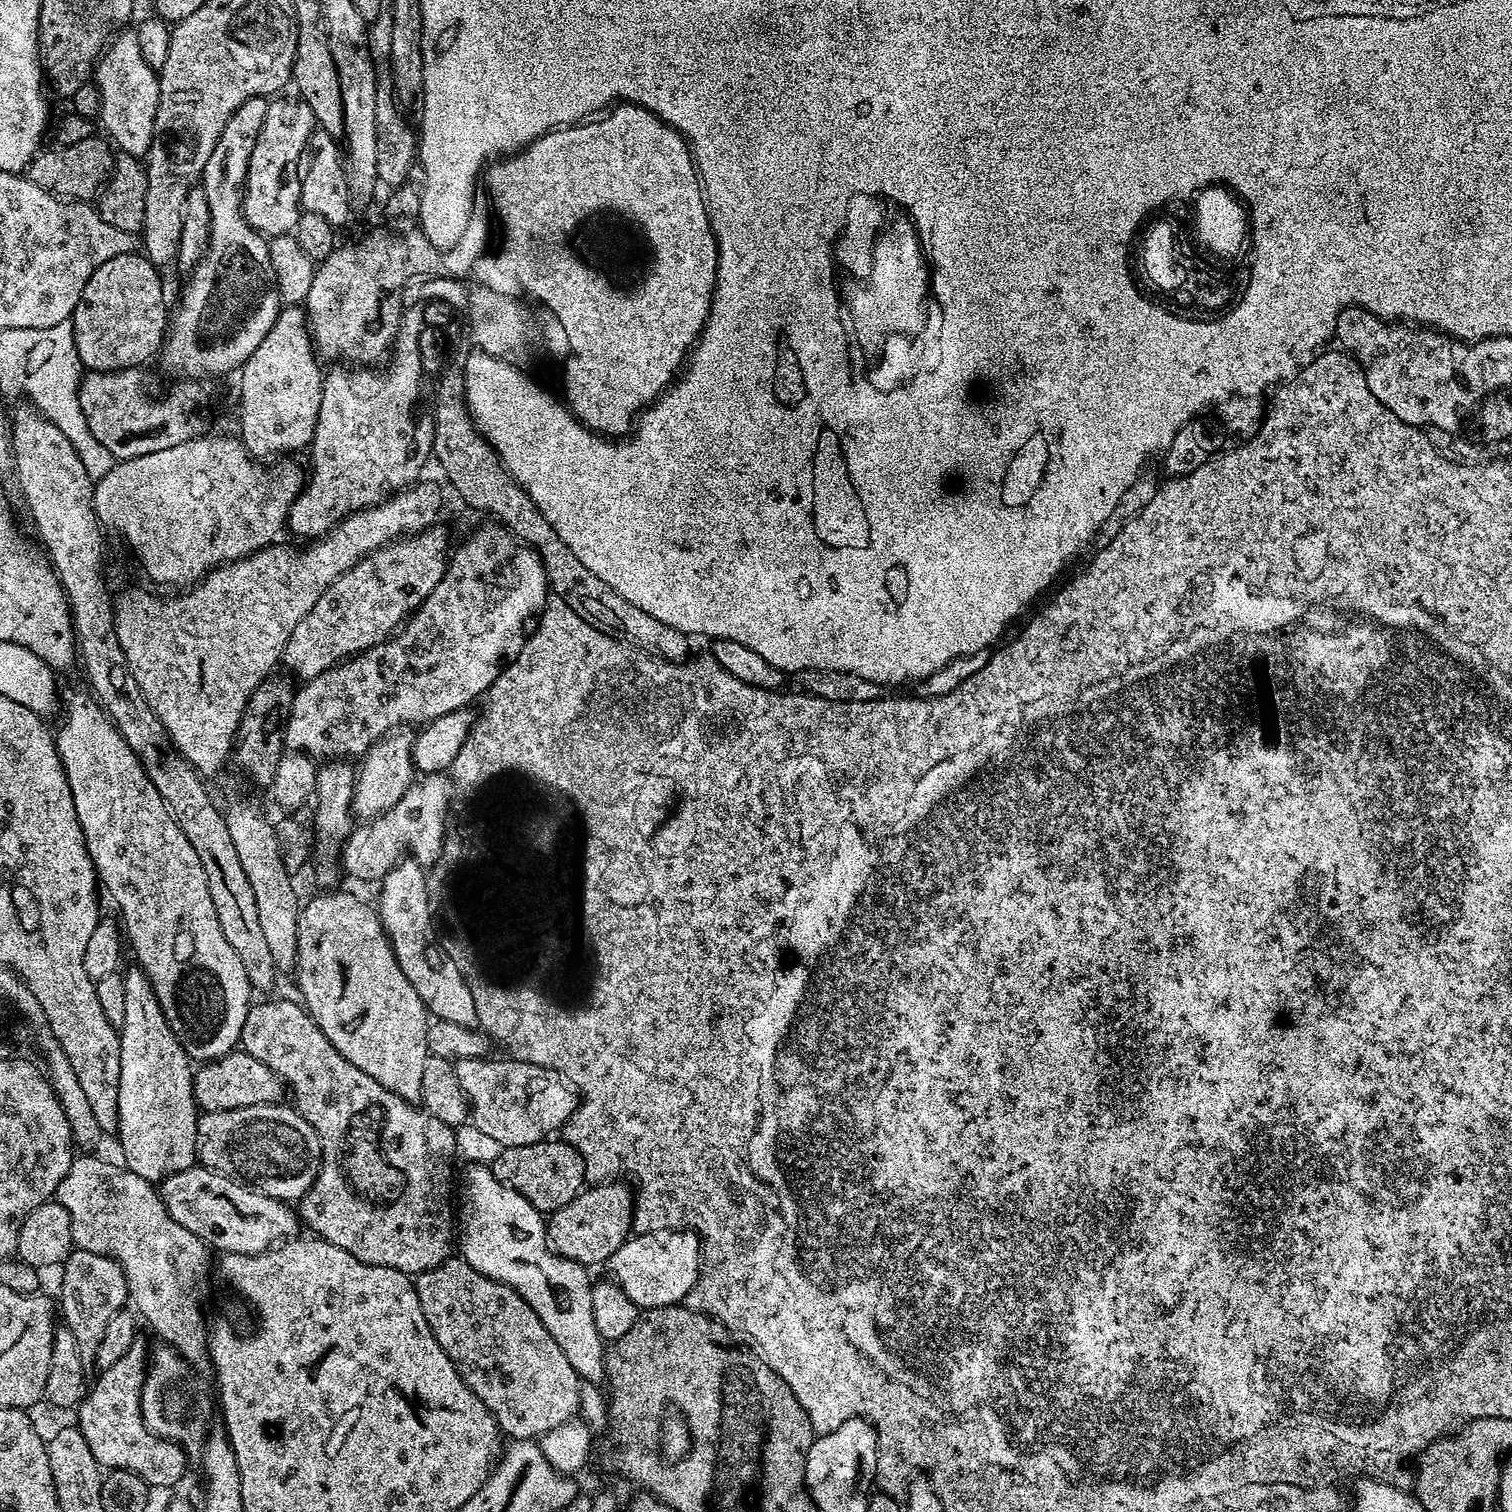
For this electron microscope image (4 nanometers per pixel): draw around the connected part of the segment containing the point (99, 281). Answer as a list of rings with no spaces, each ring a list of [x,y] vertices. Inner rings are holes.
[[[139,251],[118,254],[118,258],[106,258],[78,298],[78,306],[72,311],[74,346],[78,350],[81,365],[88,372],[120,372],[124,368],[140,368],[164,347],[170,328],[170,307],[164,301],[164,284],[160,281],[161,269]]]

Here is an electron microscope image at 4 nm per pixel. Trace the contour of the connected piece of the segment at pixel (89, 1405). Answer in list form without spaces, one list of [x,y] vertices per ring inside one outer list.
[[[138,1338],[132,1343],[130,1350],[126,1350],[126,1354],[122,1354],[122,1358],[114,1362],[114,1366],[103,1369],[93,1384],[91,1381],[84,1399],[78,1405],[78,1427],[101,1469],[130,1470],[138,1474],[138,1478],[145,1480],[149,1489],[156,1490],[174,1487],[183,1478],[189,1457],[173,1440],[156,1436],[144,1425],[140,1413],[140,1395],[149,1359],[149,1345],[144,1345],[143,1339]]]

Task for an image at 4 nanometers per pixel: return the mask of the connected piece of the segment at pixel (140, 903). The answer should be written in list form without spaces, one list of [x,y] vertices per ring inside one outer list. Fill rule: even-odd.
[[[87,691],[84,692],[76,692],[69,698],[64,708],[64,721],[54,735],[88,853],[96,867],[99,883],[108,887],[109,894],[120,907],[119,919],[127,941],[129,938],[132,942],[135,963],[148,975],[168,1025],[180,1039],[188,1059],[193,1062],[217,1060],[240,1044],[248,1009],[254,1003],[252,983],[246,978],[238,954],[234,954],[234,946],[230,946],[226,934],[222,934],[210,898],[206,870],[202,870],[194,846],[190,846],[186,834],[182,834],[162,794],[158,794],[154,782],[150,782],[134,750],[130,750],[112,719]]]

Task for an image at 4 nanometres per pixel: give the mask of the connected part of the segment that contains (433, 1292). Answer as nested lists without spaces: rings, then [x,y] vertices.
[[[450,1258],[434,1270],[419,1273],[414,1280],[422,1314],[438,1338],[438,1346],[446,1350],[458,1374],[500,1423],[500,1431],[512,1440],[536,1440],[550,1430],[573,1419],[580,1411],[581,1379],[570,1366],[562,1346],[554,1342],[550,1330],[542,1326],[542,1318],[517,1294],[513,1288],[497,1280],[486,1278],[474,1270],[463,1258]]]

